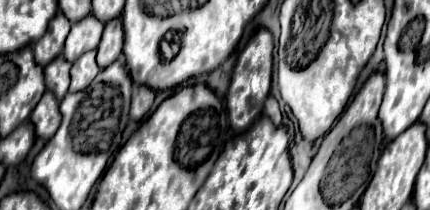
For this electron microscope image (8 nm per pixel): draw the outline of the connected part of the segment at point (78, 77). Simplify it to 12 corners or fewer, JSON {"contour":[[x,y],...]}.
{"contour":[[96,51],[84,53],[72,65],[70,93],[84,91],[100,67]]}

